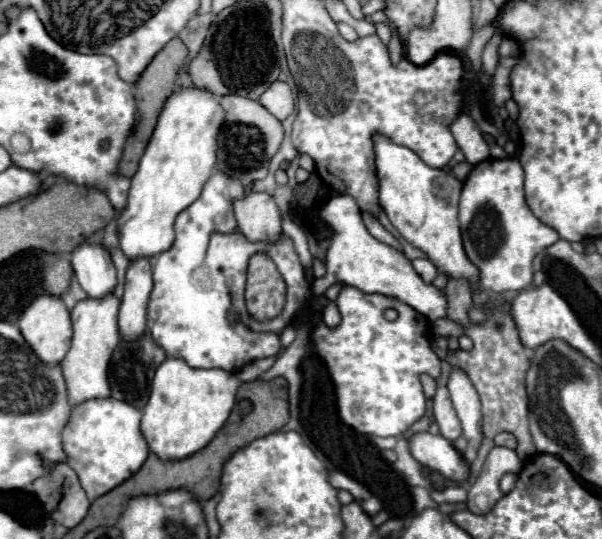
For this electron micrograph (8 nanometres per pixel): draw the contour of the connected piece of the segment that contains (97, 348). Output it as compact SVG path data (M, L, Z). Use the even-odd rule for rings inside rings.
M110 292L104 298L84 298L72 310L72 324L74 324L72 346L70 346L68 354L64 356L64 360L60 362L62 372L66 376L66 386L70 392L72 406L80 404L82 400L110 396L106 370L108 370L110 356L120 342L118 308L120 308L120 300L116 298L114 292Z

